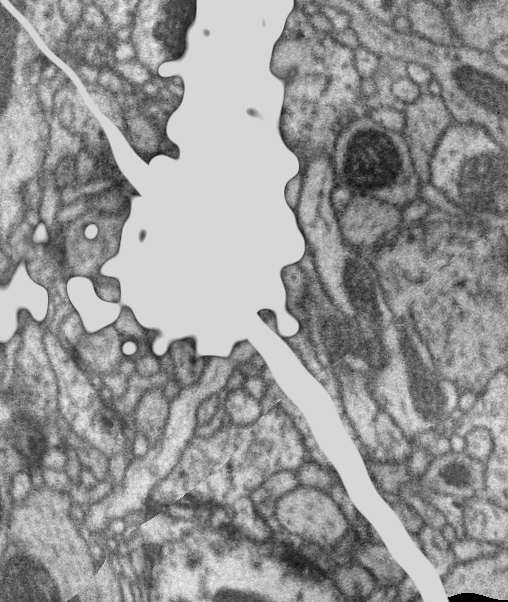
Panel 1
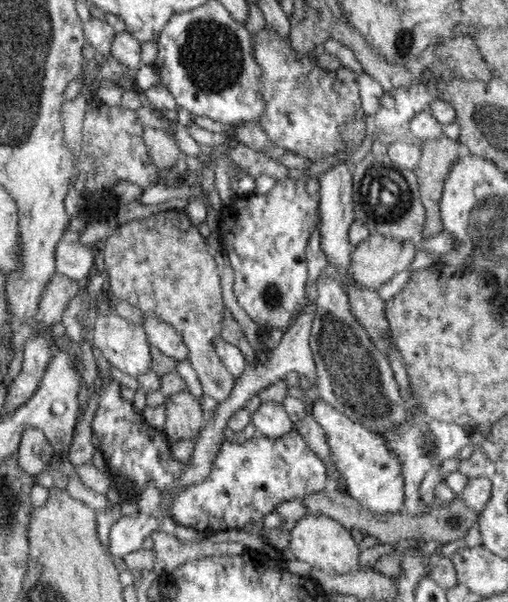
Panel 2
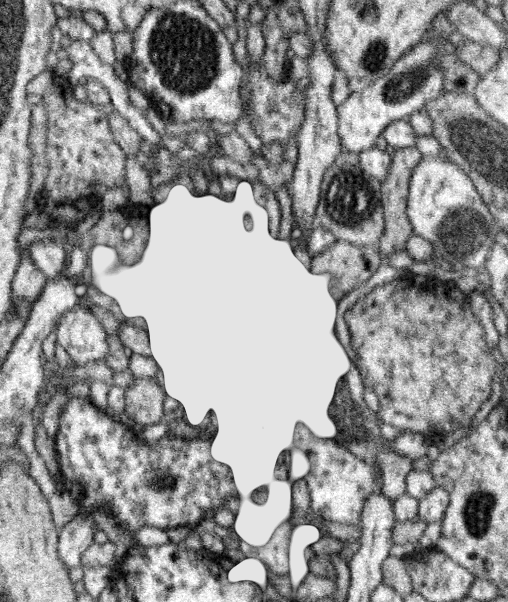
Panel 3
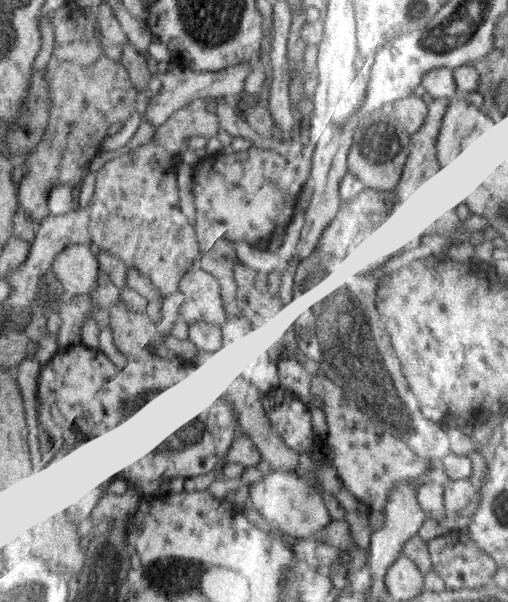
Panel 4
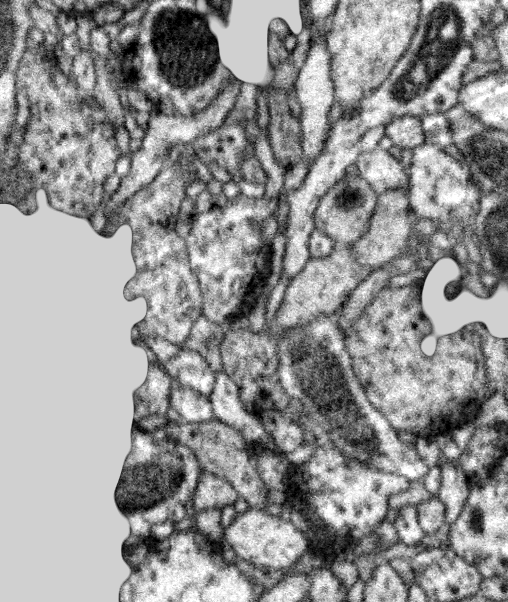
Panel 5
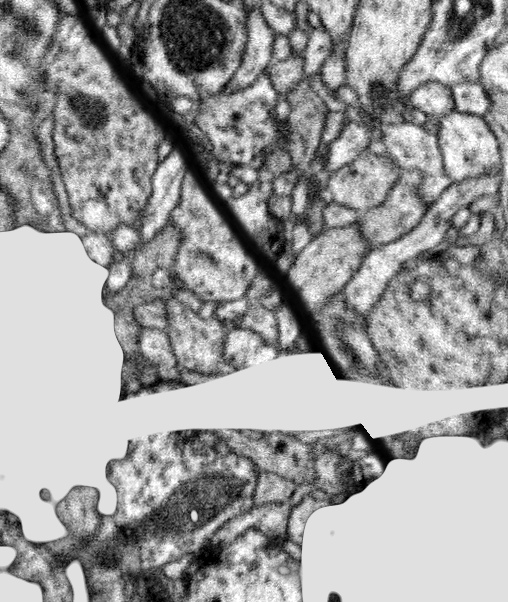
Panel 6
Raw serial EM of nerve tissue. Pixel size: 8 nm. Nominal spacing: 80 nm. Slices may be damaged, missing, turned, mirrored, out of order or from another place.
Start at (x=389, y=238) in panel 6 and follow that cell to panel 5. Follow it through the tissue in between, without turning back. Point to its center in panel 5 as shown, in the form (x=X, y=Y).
(x=391, y=226)

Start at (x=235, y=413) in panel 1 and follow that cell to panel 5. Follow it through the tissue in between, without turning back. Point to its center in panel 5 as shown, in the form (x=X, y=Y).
(x=227, y=407)

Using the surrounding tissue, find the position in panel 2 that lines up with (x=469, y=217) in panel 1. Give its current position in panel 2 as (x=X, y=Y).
(x=475, y=261)

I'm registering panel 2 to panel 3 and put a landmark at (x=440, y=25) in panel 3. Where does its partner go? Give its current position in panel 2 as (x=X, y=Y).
(x=465, y=16)

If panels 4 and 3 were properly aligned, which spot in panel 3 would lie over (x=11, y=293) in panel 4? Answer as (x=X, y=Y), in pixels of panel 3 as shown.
(x=16, y=359)

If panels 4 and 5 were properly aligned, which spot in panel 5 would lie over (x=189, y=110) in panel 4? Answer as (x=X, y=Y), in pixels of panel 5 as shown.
(x=175, y=159)

